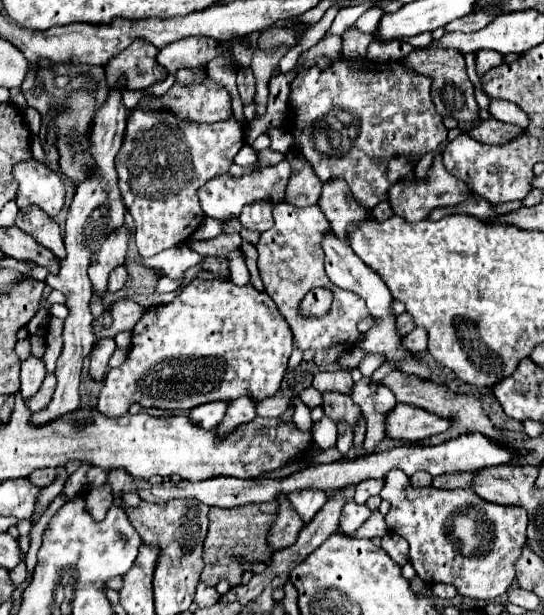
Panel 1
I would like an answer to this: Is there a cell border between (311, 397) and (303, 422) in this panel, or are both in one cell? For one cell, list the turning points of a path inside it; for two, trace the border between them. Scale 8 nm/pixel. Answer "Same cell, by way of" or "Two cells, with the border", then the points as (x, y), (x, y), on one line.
Two cells, with the border (296, 394), (302, 400), (302, 403), (304, 405), (307, 405), (311, 410)

